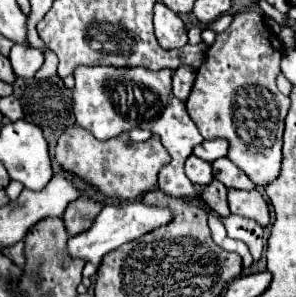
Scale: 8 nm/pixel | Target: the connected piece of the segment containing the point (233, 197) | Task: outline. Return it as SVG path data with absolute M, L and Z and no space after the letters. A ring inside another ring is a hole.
M230 189L228 191L228 203L230 203L230 211L234 215L240 217L248 217L254 219L256 223L260 223L262 227L268 225L270 221L270 209L266 199L260 195L260 191L238 191L238 189Z

